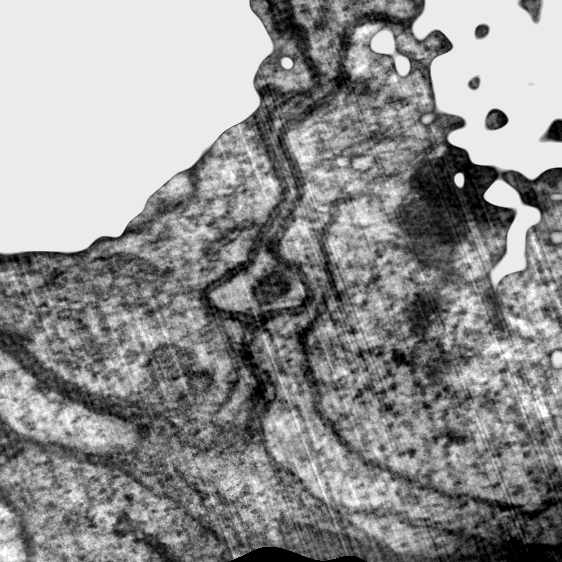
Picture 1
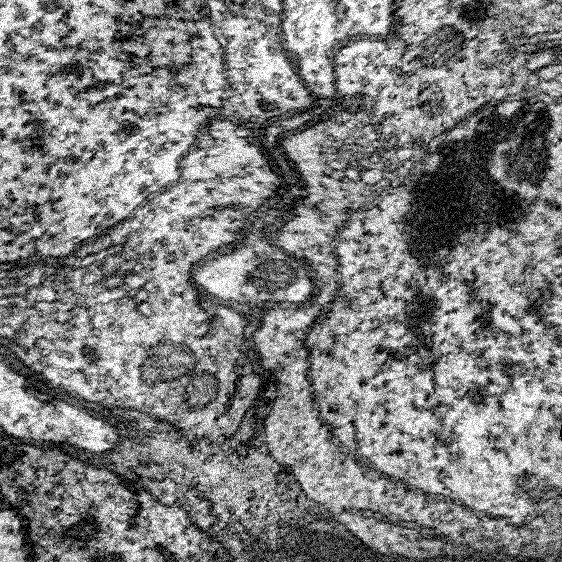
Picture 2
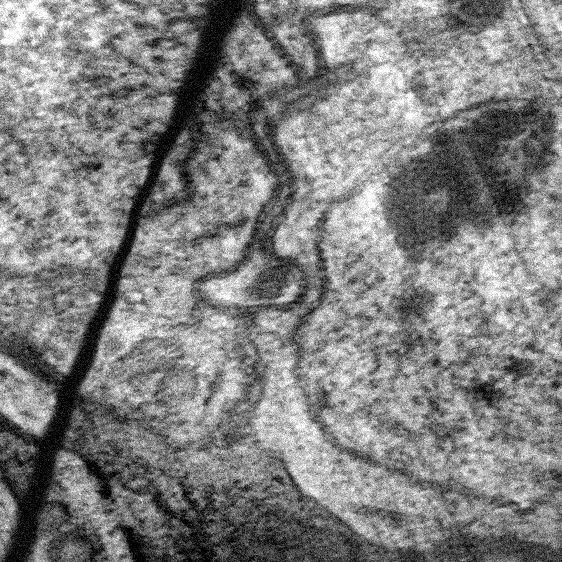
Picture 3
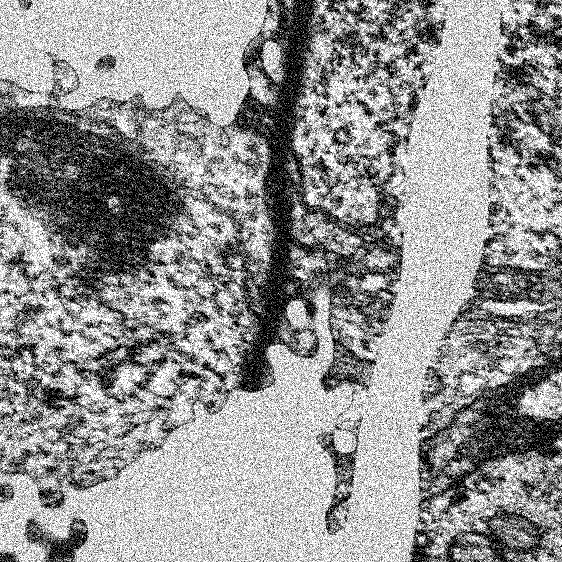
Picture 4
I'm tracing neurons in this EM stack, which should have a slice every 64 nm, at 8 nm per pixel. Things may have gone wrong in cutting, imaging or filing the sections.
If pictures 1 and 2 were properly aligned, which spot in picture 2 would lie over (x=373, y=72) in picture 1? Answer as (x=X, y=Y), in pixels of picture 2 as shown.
(x=364, y=90)

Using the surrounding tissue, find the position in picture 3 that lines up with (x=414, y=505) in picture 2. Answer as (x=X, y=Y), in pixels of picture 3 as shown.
(x=420, y=498)

